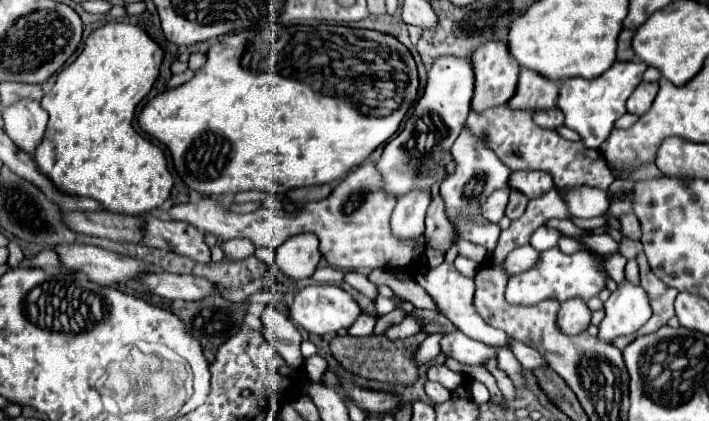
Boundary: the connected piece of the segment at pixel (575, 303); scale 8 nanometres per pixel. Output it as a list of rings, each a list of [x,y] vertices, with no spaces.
[[[571,298],[561,304],[557,324],[567,334],[579,334],[591,324],[591,310],[583,298]]]

